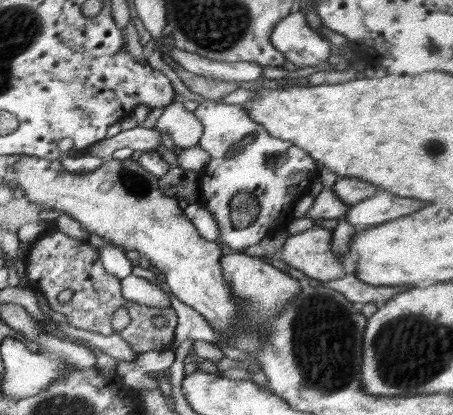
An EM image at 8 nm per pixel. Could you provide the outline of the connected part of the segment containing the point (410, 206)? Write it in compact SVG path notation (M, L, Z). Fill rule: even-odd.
M378 189L375 195L369 195L367 199L351 204L343 219L353 226L375 227L405 215L411 215L423 207L425 203L419 199L395 197L393 193L385 193L383 189Z

